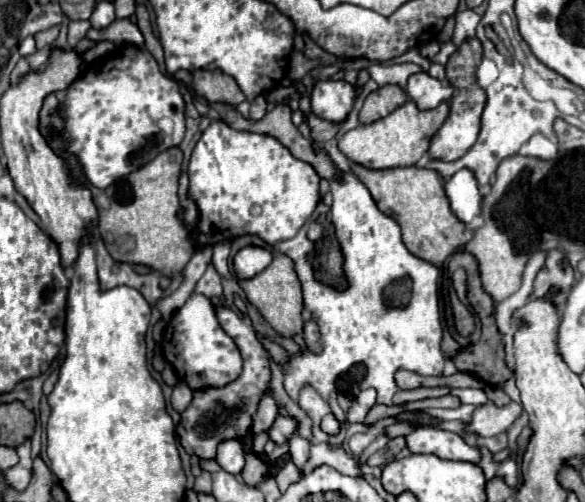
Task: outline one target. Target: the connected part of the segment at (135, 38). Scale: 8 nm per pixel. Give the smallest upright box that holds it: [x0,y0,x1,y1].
[89,20,145,48]

